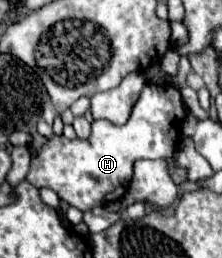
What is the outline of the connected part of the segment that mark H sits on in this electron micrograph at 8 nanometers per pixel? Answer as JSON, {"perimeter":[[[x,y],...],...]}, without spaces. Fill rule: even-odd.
{"perimeter":[[[147,83],[125,125],[117,127],[113,123],[95,119],[91,123],[89,139],[71,141],[63,135],[53,135],[35,155],[31,151],[31,171],[27,173],[27,181],[31,185],[35,181],[37,189],[53,189],[61,201],[77,207],[79,211],[103,207],[109,201],[119,201],[129,187],[133,163],[137,159],[169,159],[173,181],[183,183],[187,177],[183,169],[175,167],[175,151],[179,141],[179,127],[185,115],[187,109],[179,89],[173,85]],[[99,123],[103,125],[99,127]]]}

